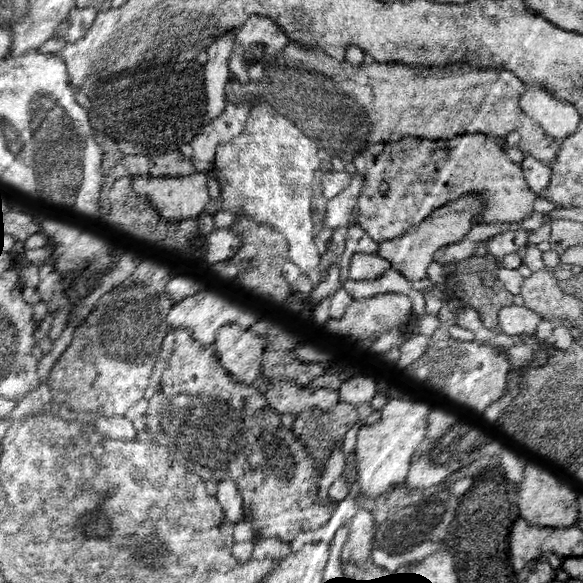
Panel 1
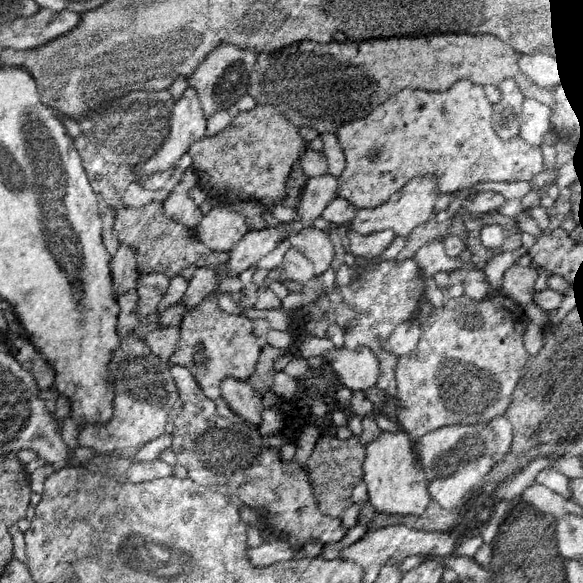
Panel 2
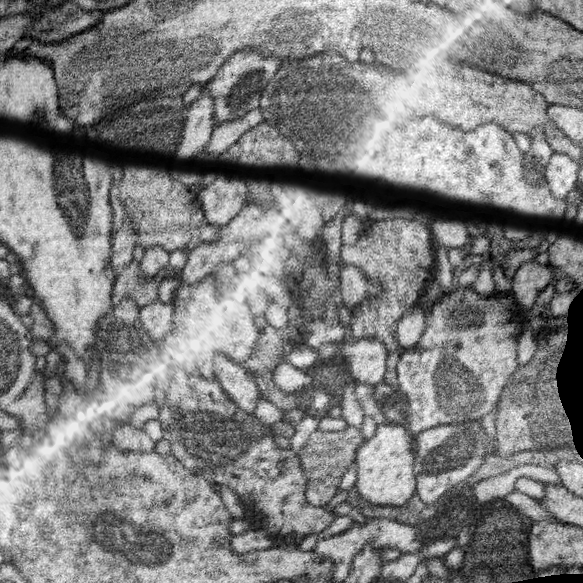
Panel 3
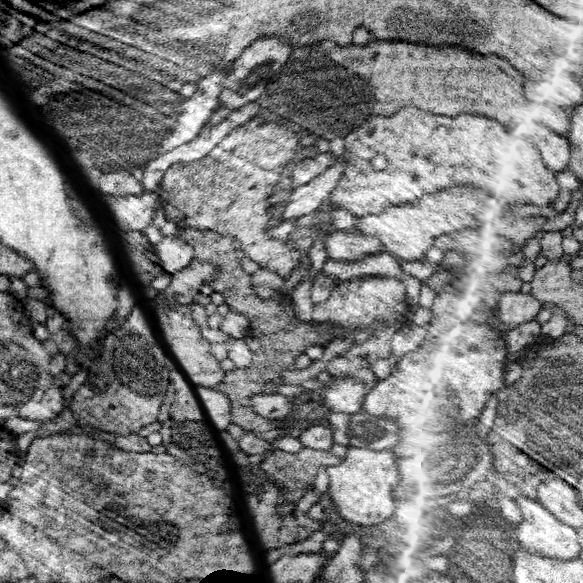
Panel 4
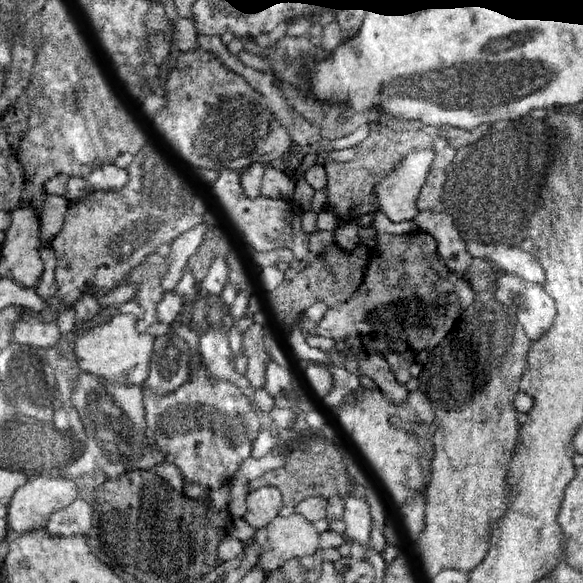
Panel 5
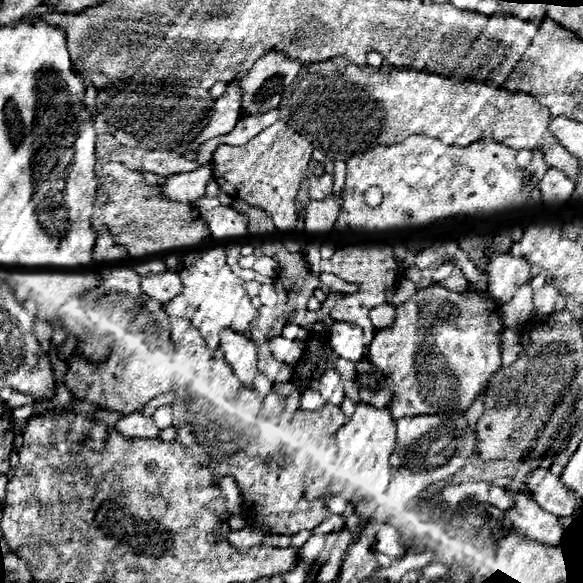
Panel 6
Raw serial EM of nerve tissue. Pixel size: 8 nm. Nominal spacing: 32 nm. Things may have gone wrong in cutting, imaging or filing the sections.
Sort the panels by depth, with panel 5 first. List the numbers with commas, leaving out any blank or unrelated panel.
5, 1, 4, 6, 3, 2

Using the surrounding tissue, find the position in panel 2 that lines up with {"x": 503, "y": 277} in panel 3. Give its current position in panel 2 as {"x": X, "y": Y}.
{"x": 491, "y": 282}

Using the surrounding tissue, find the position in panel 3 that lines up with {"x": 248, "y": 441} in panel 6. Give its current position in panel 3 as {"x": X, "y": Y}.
{"x": 241, "y": 456}

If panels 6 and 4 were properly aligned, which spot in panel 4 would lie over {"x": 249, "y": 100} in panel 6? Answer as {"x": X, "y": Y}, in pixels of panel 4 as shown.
{"x": 225, "y": 98}

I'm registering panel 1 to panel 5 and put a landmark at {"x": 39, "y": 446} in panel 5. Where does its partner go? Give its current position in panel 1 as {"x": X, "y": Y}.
{"x": 483, "y": 507}

